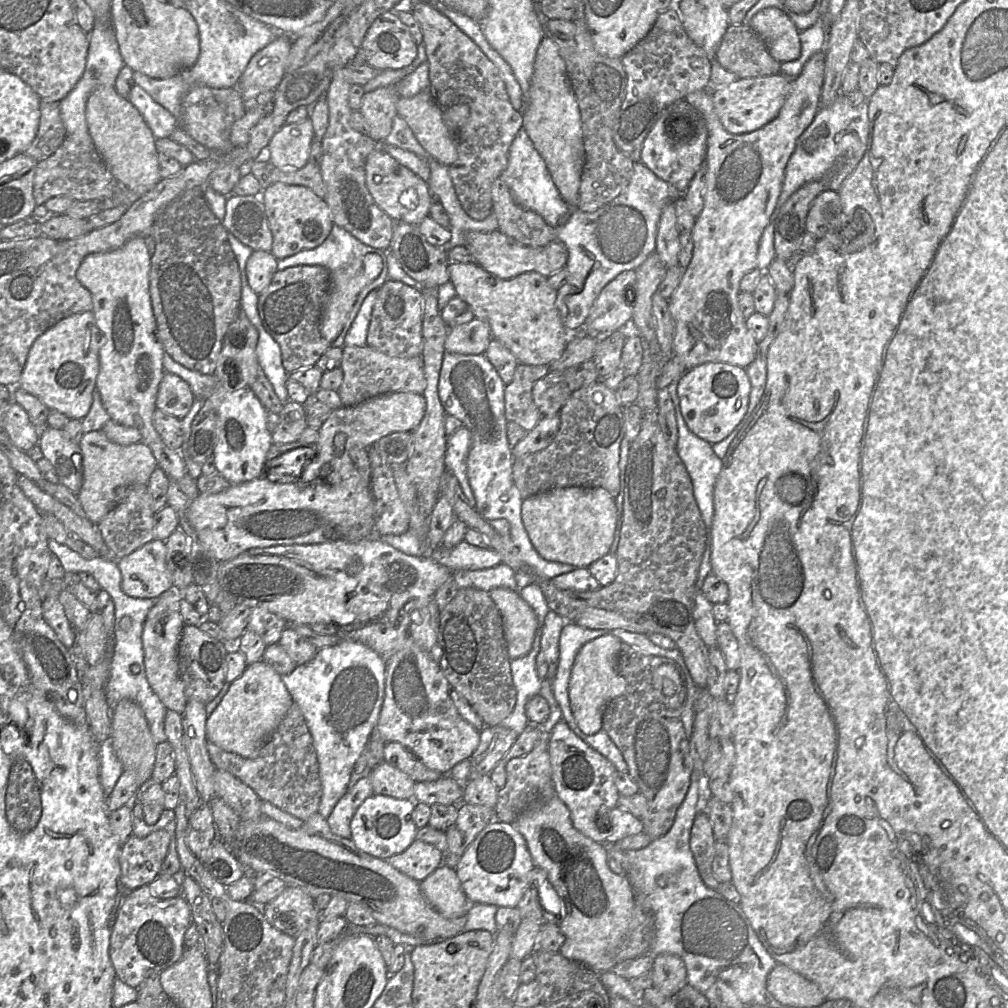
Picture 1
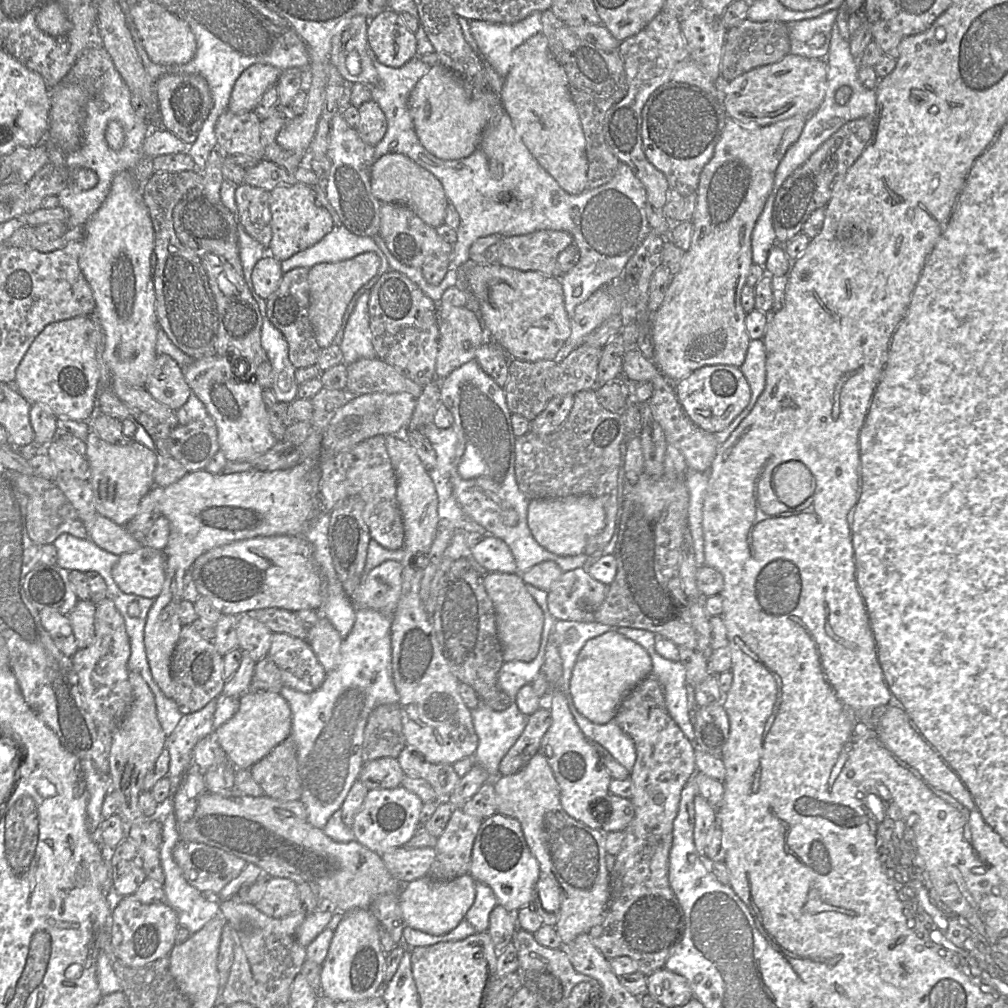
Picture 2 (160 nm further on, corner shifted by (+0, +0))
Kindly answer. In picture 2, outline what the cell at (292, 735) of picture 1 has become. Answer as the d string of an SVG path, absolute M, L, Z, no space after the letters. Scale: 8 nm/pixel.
M290 736L255 763L249 771L264 791L264 795L282 801L300 799L302 787L297 750Z

